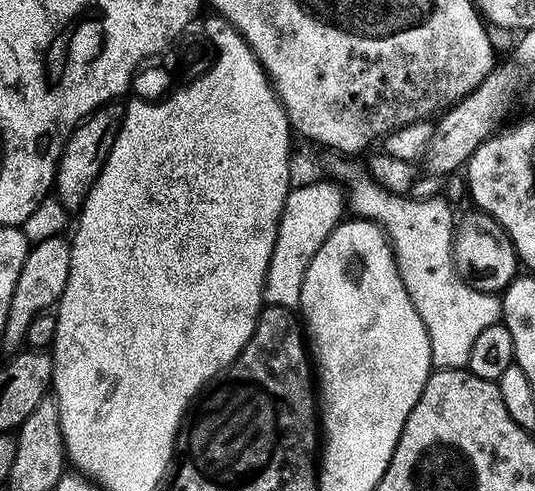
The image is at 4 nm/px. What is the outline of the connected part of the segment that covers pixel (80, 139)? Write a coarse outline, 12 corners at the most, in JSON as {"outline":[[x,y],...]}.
{"outline":[[105,105],[72,130],[54,195],[79,212],[120,132],[124,113]]}

